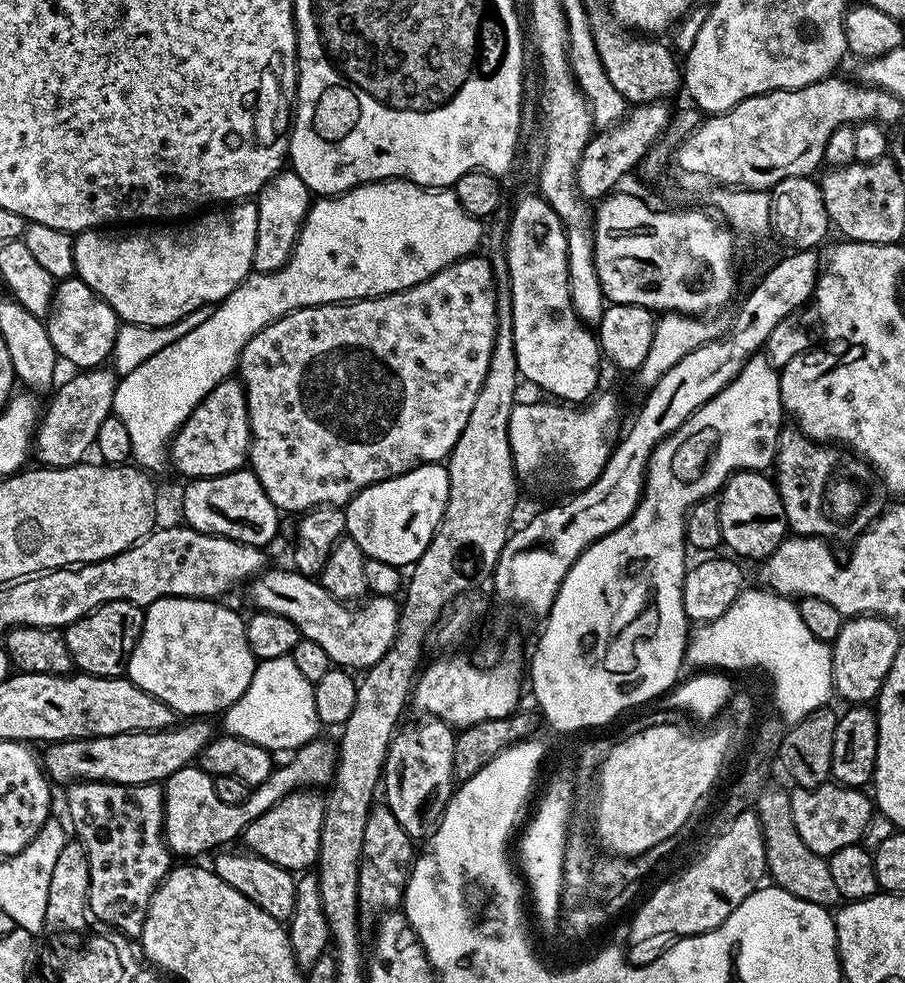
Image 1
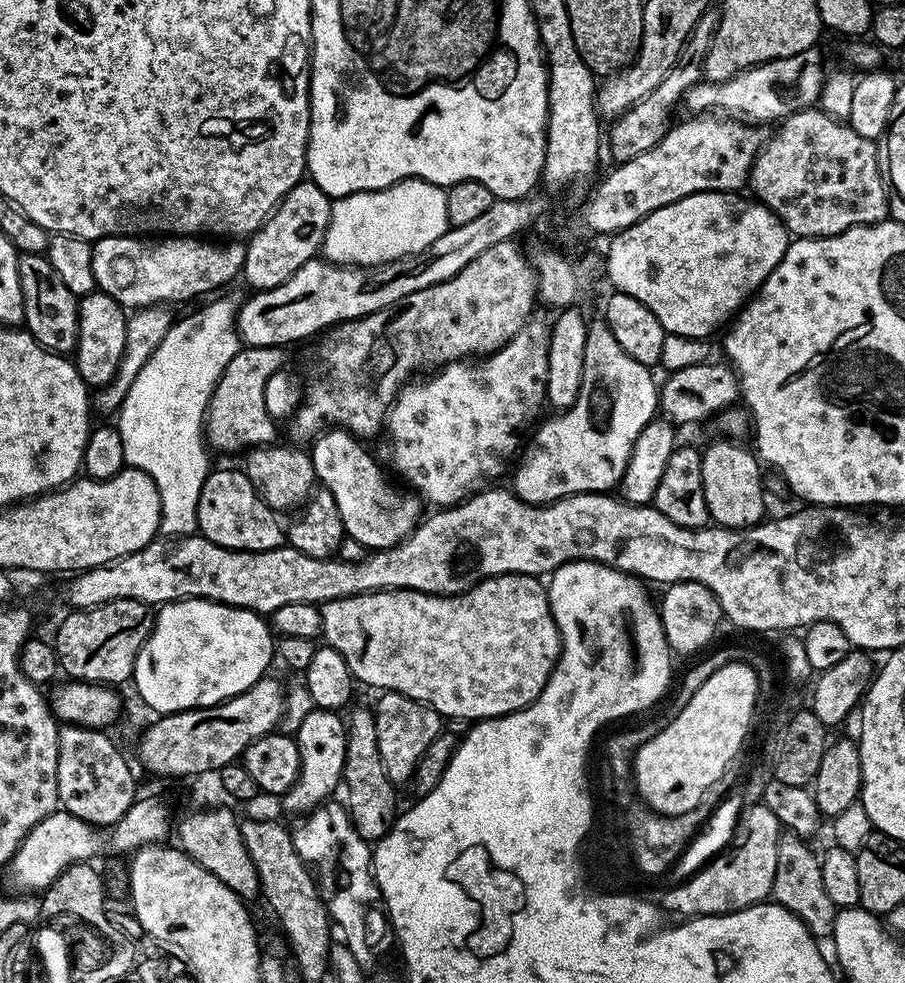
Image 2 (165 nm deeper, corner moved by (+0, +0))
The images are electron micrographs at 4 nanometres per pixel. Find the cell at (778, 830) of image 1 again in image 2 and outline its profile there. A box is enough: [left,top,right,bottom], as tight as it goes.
[771,834,837,938]

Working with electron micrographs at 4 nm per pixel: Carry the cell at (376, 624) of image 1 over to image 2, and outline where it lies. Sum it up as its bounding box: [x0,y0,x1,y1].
[319,574,560,722]

